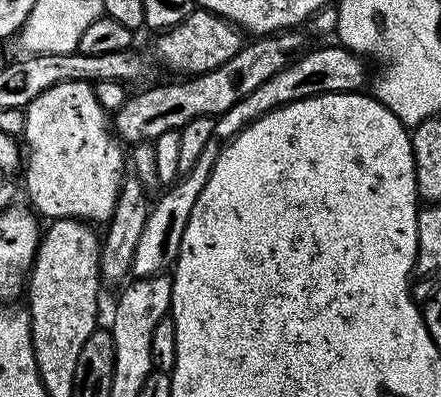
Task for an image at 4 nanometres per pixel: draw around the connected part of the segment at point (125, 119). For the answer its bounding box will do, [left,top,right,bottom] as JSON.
[114,28,309,144]

